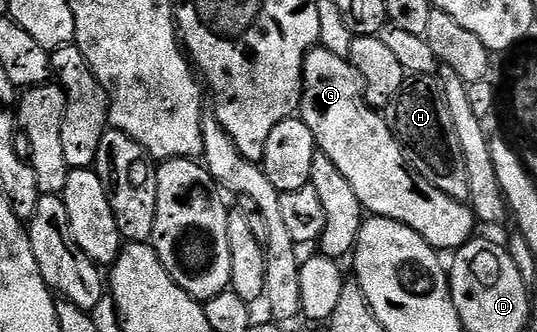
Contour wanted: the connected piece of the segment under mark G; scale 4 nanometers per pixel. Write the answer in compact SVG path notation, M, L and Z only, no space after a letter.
M317 48L308 54L308 59L304 62L304 98L300 101L298 117L306 124L306 128L310 128L310 132L314 132L319 153L330 156L330 160L338 164L338 172L342 172L342 176L350 180L350 188L354 188L358 200L369 215L389 218L414 228L414 232L418 232L418 236L422 236L422 240L429 242L437 252L459 250L472 241L477 233L478 223L471 206L455 202L453 198L434 188L434 184L414 173L403 146L392 133L391 125L385 119L383 122L376 115L379 113L365 102L362 76L353 68L351 61L343 53L340 54Z

